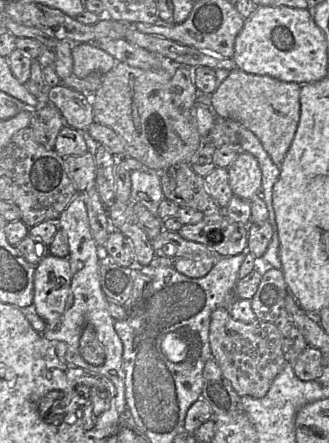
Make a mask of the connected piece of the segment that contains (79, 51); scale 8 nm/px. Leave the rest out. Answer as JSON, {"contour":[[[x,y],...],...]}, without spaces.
{"contour":[[[73,44],[73,75],[85,78],[92,73],[107,74],[118,62],[112,55],[92,44]]]}

